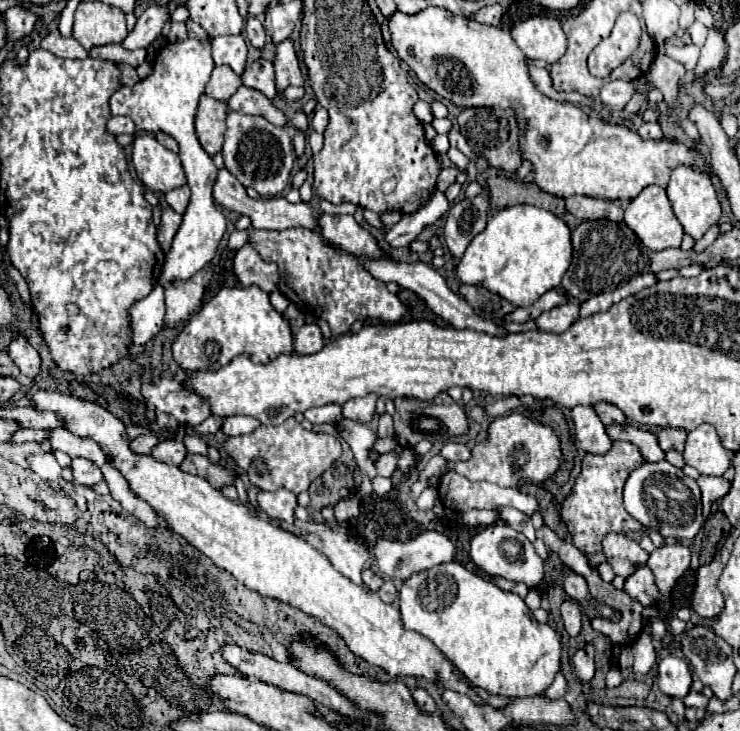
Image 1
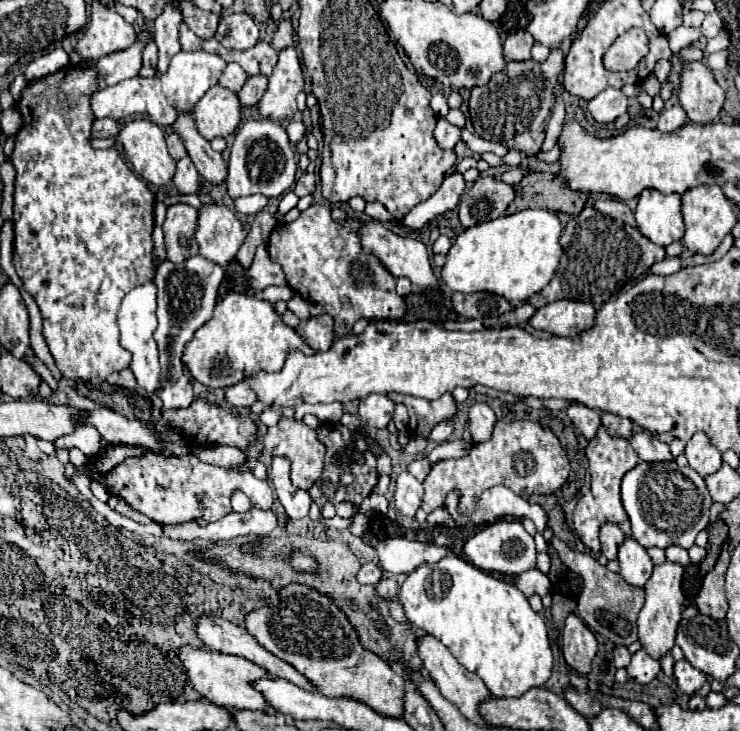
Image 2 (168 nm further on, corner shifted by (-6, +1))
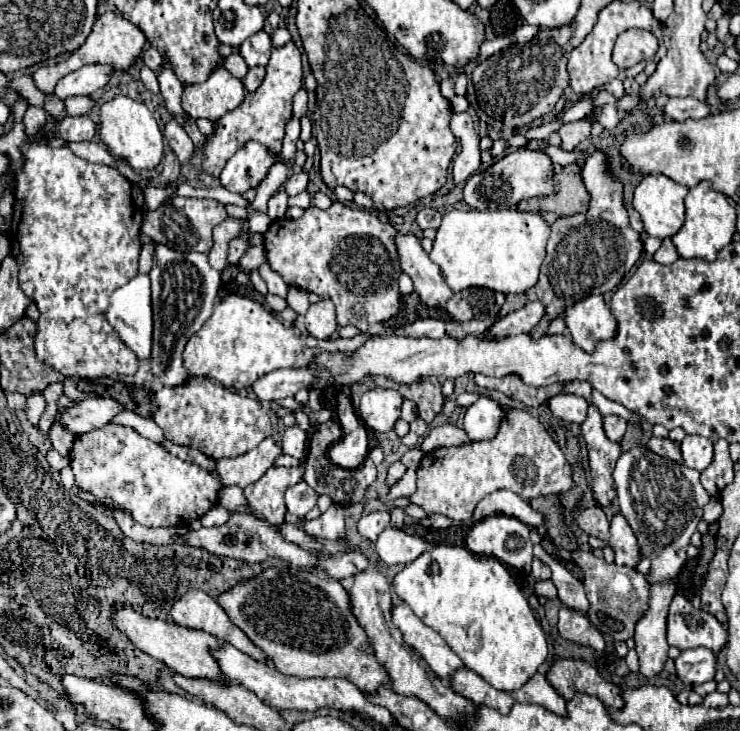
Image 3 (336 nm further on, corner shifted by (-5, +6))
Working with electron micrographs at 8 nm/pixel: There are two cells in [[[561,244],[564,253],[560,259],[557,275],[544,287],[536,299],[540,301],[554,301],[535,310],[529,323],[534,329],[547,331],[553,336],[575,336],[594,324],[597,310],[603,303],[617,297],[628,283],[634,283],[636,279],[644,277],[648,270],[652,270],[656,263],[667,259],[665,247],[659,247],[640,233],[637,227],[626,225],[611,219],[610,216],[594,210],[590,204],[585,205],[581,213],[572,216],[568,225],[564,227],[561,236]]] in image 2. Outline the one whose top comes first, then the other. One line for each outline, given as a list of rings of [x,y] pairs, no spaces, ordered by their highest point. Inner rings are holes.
[[[585,205],[581,213],[572,216],[561,236],[564,253],[557,275],[544,287],[536,299],[585,301],[599,309],[605,301],[617,297],[628,283],[644,277],[656,263],[667,259],[665,247],[659,247],[640,233],[637,227],[611,219],[610,216]]]
[[[561,299],[535,310],[529,323],[553,336],[575,336],[592,327],[597,310],[591,302]]]

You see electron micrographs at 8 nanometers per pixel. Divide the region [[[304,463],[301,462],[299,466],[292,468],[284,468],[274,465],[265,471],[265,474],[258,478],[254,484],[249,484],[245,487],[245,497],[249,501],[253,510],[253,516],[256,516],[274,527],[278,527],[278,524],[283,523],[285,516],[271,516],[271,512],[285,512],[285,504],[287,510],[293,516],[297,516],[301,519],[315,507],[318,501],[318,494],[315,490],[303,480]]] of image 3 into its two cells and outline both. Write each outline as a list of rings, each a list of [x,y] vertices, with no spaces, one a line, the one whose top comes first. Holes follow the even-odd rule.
[[[304,463],[292,468],[274,465],[254,484],[245,487],[245,497],[256,516],[274,527],[283,523],[285,516],[271,516],[271,512],[285,512],[285,491],[303,479]]]
[[[301,479],[299,483],[285,491],[284,498],[288,512],[303,519],[317,504],[318,494],[305,480]]]

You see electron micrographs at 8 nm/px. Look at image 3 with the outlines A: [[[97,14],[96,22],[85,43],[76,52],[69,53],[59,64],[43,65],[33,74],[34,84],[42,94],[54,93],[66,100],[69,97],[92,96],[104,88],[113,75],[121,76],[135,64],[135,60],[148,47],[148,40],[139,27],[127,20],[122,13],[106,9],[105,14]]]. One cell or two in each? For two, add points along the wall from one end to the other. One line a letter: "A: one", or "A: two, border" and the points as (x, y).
A: two, border (112, 75), (107, 64), (82, 65), (67, 73), (54, 86), (54, 92)

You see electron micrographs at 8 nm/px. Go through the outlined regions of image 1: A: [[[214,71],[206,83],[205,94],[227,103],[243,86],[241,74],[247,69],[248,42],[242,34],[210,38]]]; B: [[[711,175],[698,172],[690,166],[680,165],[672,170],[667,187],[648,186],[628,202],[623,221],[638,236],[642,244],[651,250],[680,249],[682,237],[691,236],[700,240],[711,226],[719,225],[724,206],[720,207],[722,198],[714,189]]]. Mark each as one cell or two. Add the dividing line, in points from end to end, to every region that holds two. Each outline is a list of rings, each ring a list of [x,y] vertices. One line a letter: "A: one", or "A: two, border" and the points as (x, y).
A: two, border (215, 66), (228, 65), (240, 75)
B: two, border (665, 188), (673, 214), (685, 234)

